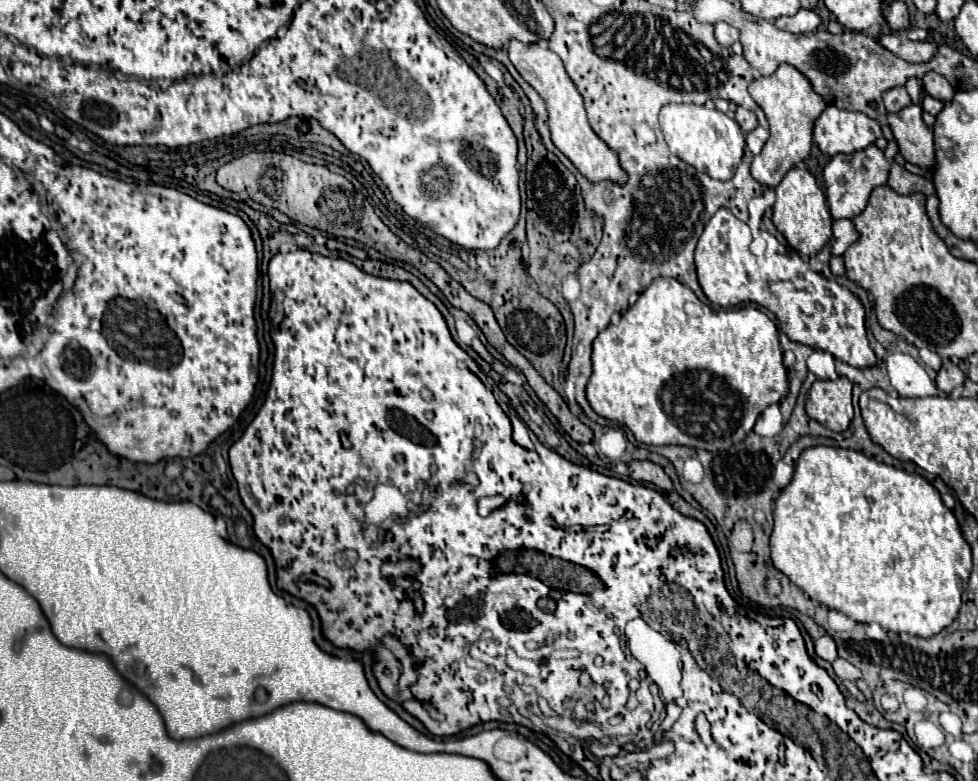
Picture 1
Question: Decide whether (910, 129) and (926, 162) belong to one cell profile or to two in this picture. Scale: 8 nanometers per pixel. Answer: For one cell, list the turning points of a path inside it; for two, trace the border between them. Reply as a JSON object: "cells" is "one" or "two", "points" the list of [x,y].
{"cells":"one","points":[[920,148],[922,158]]}

